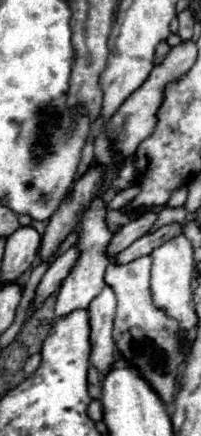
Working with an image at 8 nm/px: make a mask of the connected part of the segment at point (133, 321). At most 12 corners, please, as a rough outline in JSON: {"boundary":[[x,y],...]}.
{"boundary":[[152,257],[116,263],[114,343],[164,403],[184,353],[180,329],[150,297]]}

